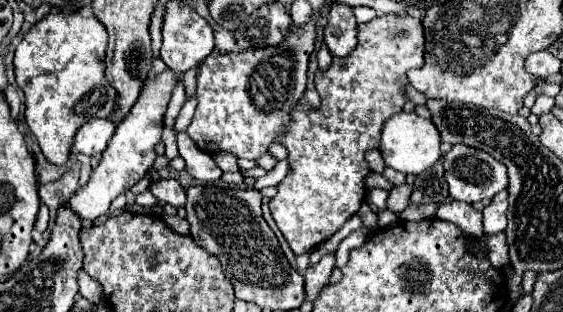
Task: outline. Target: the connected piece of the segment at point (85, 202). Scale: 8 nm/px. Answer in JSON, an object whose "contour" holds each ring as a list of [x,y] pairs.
{"contour":[[[165,70],[157,78],[149,78],[143,86],[143,92],[137,100],[137,104],[129,110],[129,114],[123,118],[123,122],[117,126],[113,138],[109,140],[109,146],[105,148],[99,166],[93,170],[89,182],[71,196],[69,208],[87,222],[95,222],[101,216],[109,214],[111,202],[119,196],[129,192],[131,186],[135,186],[151,168],[155,162],[155,150],[153,146],[161,140],[163,130],[163,114],[167,110],[171,90],[175,86],[175,74],[171,70]]]}

